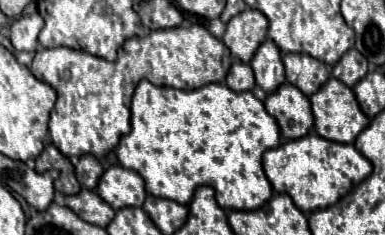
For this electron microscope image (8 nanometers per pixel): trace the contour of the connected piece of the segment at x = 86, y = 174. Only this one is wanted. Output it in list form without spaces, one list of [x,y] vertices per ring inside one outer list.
[[[83,155],[79,159],[79,163],[75,165],[75,175],[77,175],[79,183],[89,189],[95,189],[101,173],[103,173],[103,167],[101,167],[99,159],[93,155]]]

